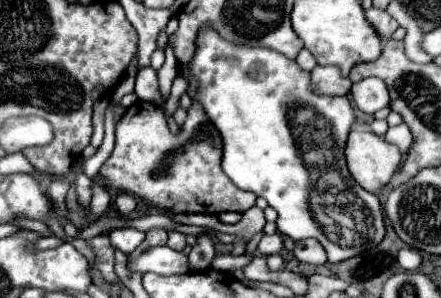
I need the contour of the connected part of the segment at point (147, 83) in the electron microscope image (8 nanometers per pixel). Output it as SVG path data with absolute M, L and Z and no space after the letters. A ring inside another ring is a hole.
M150 66L140 68L138 76L136 76L136 96L140 100L148 100L148 102L162 102L162 96L158 92L158 80L156 80L156 72Z

